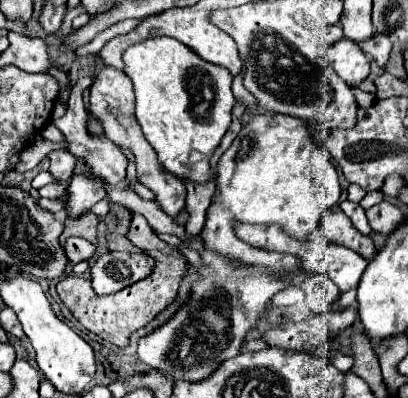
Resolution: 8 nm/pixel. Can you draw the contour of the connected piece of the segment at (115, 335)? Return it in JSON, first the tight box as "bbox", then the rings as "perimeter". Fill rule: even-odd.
{"bbox":[56,212,188,348],"perimeter":[[[132,212],[132,222],[130,222],[130,230],[128,230],[126,238],[130,240],[132,246],[138,246],[150,258],[154,258],[154,268],[152,268],[150,276],[146,276],[144,280],[138,280],[136,284],[132,284],[132,286],[128,286],[116,294],[110,294],[110,296],[96,296],[92,292],[90,280],[76,275],[62,278],[56,286],[62,302],[70,308],[74,318],[86,330],[98,334],[102,340],[108,340],[120,348],[128,346],[128,338],[132,332],[150,324],[164,308],[168,308],[176,300],[180,280],[184,278],[186,268],[188,268],[186,256],[176,246],[168,246],[166,242],[162,242],[156,236],[156,232],[148,226],[148,222],[142,214]]]}

